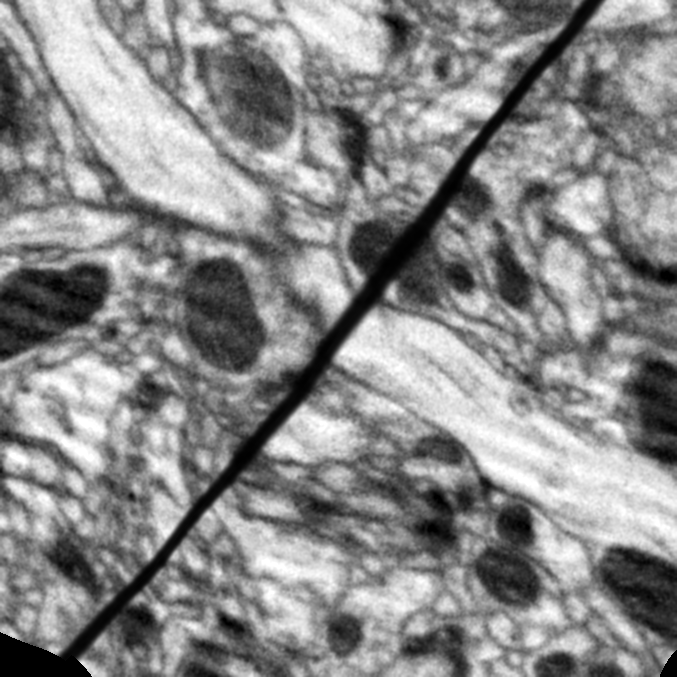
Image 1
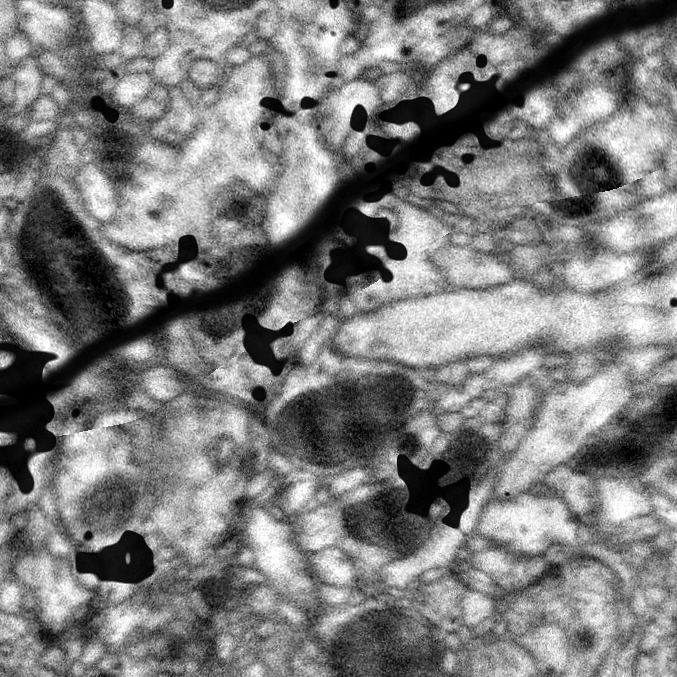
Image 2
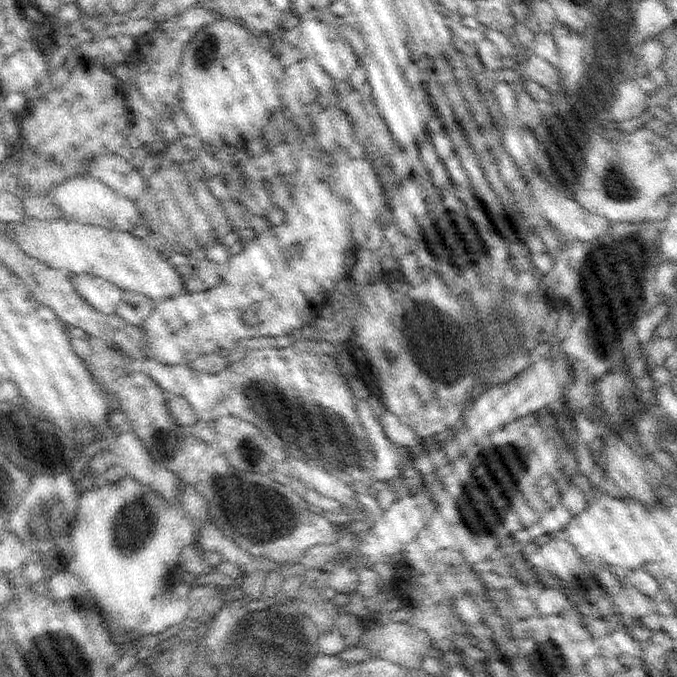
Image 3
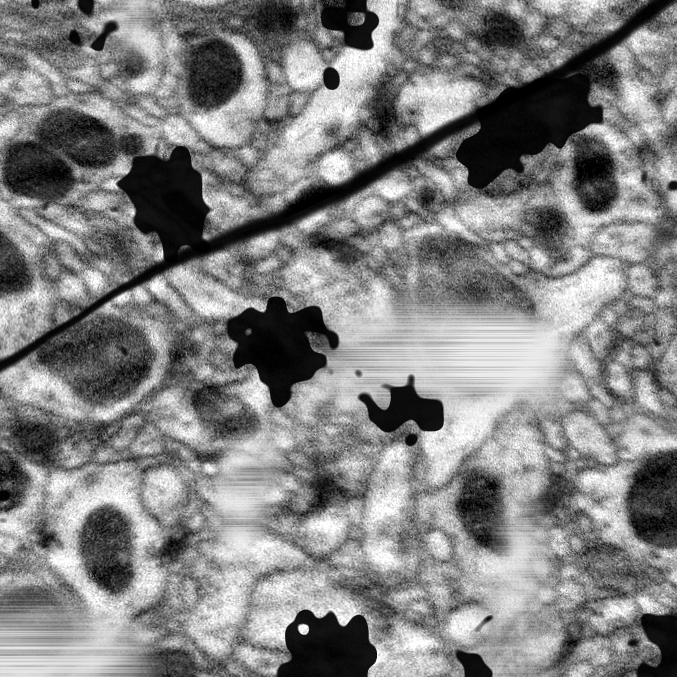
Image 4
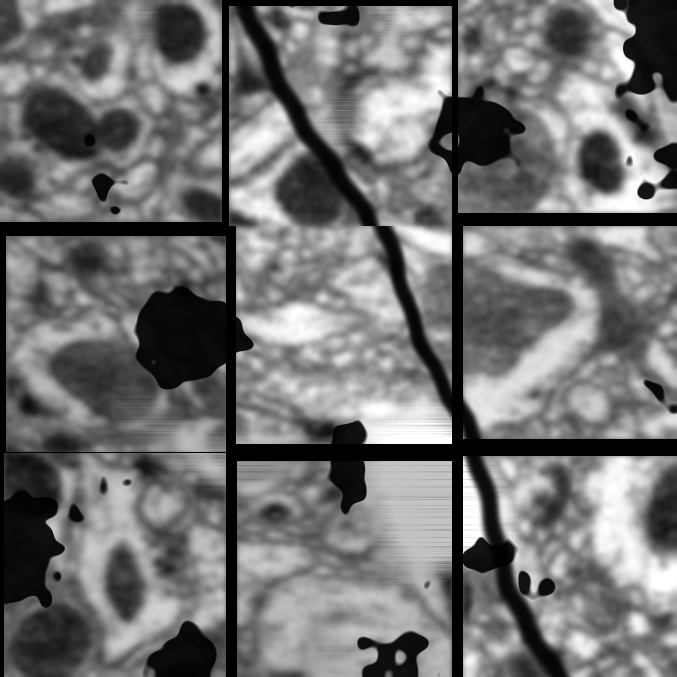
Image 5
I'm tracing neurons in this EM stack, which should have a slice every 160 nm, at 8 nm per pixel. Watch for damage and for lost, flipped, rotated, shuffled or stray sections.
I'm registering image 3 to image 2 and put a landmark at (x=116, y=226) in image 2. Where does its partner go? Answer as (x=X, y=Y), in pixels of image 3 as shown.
(x=577, y=216)

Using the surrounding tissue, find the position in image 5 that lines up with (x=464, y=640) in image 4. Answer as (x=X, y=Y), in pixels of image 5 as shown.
(x=501, y=646)

